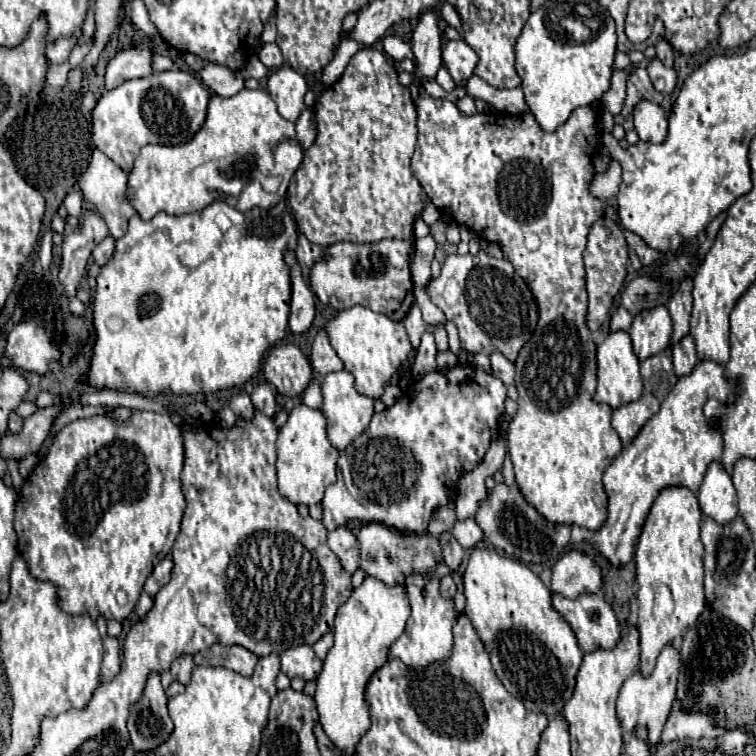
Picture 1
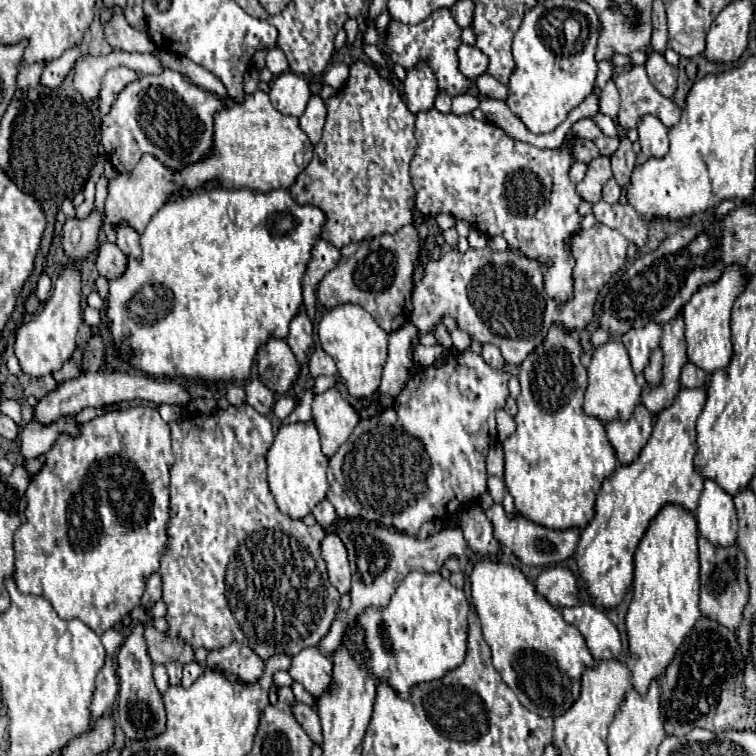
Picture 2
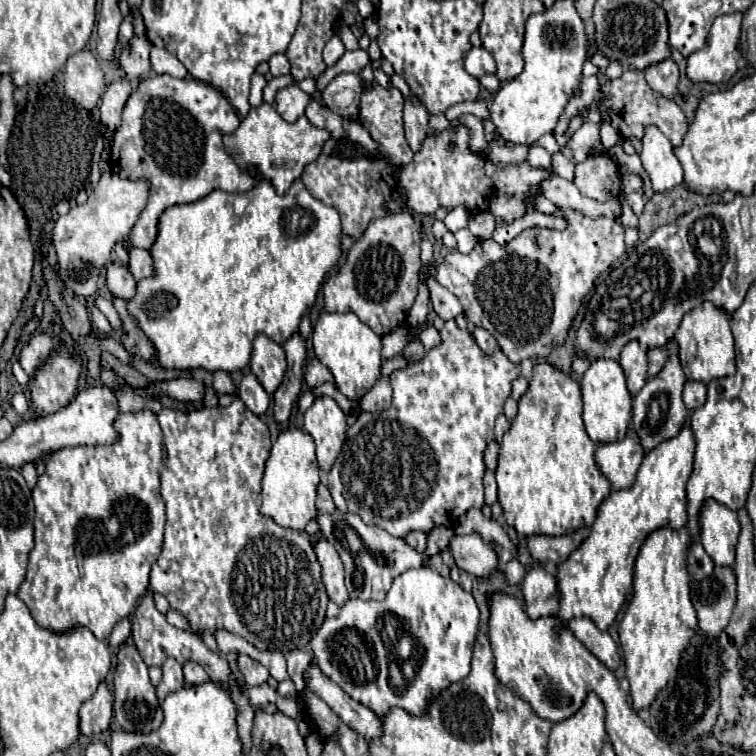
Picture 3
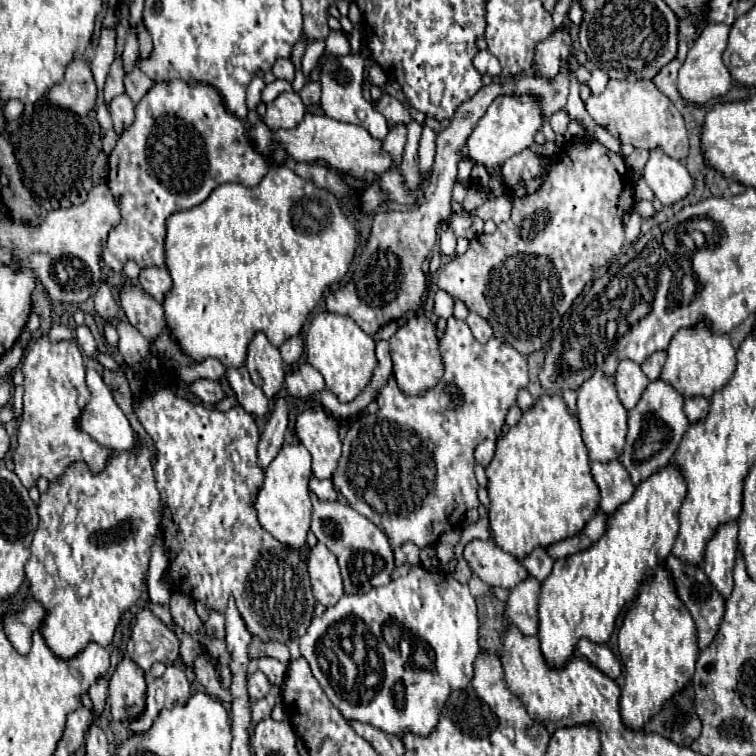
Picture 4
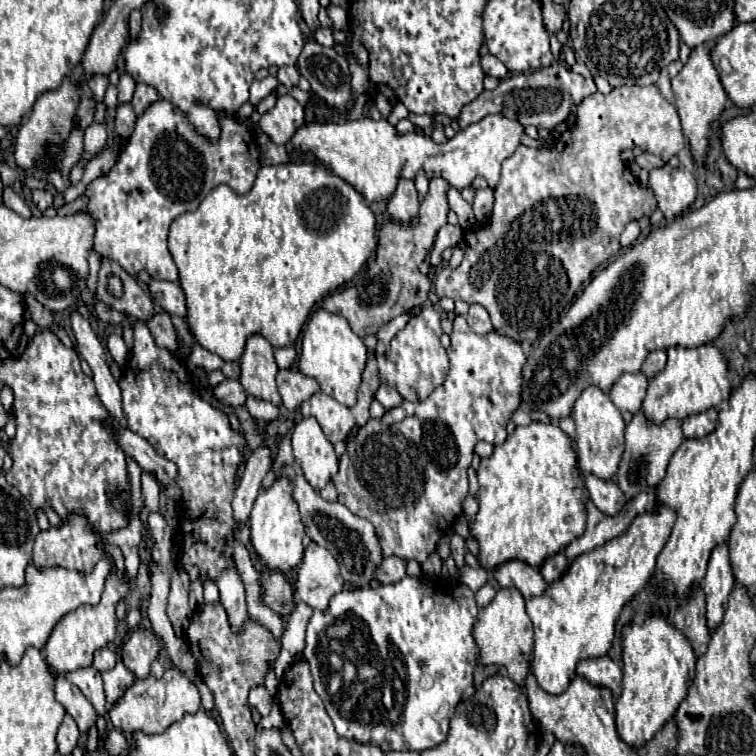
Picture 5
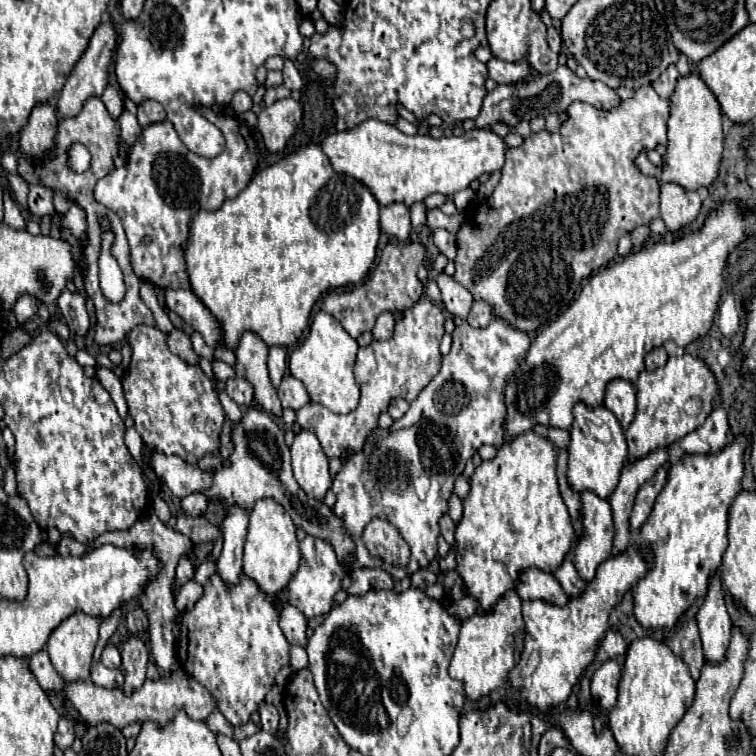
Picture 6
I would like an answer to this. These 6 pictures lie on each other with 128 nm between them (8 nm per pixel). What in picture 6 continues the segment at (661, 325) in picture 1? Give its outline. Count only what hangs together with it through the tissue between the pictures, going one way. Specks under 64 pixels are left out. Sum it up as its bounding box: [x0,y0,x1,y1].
[604,378,636,430]

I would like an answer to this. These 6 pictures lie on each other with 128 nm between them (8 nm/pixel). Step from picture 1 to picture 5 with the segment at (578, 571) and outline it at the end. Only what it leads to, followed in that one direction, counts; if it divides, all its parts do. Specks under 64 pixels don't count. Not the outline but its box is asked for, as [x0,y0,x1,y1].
[474,588,534,688]

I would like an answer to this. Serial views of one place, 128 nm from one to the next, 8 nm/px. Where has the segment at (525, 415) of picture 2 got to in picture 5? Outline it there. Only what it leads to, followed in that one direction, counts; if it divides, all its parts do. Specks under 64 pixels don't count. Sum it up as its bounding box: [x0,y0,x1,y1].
[470,422,588,570]

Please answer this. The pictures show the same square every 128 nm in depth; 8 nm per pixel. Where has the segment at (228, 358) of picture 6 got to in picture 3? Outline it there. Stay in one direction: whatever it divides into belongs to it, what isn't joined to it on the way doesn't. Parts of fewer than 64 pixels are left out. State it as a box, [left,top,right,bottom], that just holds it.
[126,246,152,280]

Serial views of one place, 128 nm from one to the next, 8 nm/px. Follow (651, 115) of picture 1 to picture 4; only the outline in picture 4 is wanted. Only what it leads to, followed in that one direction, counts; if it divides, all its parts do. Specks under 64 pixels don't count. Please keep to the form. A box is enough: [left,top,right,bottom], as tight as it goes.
[642,148,694,206]

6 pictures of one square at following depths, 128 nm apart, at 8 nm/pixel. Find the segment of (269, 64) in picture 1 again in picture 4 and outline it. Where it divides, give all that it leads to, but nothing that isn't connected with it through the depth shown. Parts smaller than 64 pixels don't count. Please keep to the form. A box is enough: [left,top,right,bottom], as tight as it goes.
[272,58,294,82]

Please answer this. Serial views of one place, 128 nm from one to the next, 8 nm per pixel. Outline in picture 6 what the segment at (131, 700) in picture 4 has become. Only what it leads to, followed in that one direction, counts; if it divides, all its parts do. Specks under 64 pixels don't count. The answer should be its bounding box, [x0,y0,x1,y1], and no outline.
[92,662,124,688]

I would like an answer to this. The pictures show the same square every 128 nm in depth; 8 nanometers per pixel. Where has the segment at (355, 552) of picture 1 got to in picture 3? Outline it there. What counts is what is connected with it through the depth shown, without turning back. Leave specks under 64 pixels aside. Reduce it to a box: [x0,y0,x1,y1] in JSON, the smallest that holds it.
[316,538,348,606]

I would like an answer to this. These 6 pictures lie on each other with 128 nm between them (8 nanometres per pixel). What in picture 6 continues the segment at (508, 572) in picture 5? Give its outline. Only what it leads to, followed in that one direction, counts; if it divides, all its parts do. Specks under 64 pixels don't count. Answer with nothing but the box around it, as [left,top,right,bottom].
[516,568,568,604]

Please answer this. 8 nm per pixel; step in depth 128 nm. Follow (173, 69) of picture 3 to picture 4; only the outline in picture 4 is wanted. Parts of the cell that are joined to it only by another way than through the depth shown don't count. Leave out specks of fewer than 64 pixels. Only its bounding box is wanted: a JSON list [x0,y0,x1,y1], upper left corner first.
[138,24,152,58]

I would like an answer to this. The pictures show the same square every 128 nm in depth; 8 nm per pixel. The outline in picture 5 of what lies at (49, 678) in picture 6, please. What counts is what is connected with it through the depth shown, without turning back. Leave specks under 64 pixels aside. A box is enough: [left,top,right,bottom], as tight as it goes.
[54,676,96,734]

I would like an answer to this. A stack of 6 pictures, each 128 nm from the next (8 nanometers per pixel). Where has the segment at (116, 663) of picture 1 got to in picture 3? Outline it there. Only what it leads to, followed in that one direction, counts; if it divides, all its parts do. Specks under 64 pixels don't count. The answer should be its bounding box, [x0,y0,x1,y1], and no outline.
[80,680,114,736]

